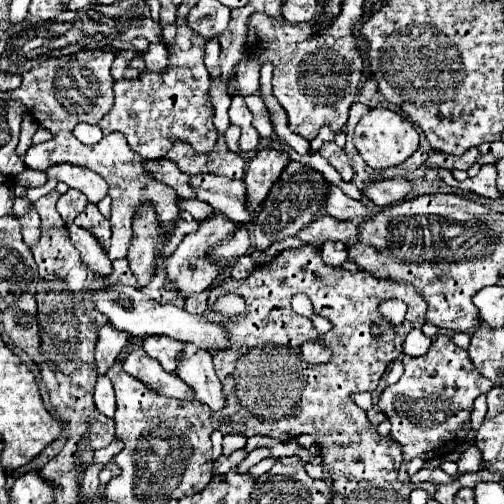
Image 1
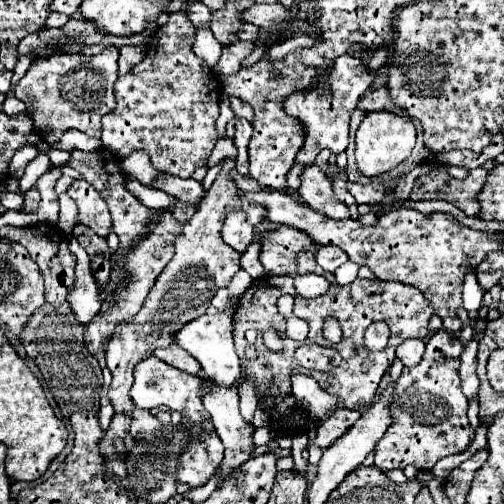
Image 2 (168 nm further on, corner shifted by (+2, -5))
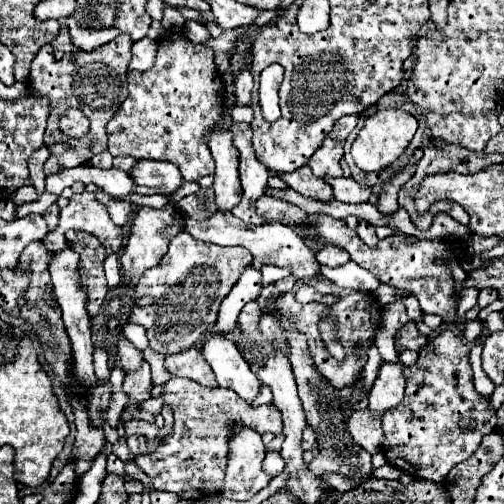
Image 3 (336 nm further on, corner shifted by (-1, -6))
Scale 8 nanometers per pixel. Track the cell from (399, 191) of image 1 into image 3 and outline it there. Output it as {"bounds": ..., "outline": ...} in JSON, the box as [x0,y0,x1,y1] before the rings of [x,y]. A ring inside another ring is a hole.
{"bounds":[325,176,371,204],"outline":[[[325,176],[325,182],[333,188],[333,198],[345,204],[361,204],[361,202],[367,202],[367,198],[371,196],[371,188],[361,186],[353,178]]]}

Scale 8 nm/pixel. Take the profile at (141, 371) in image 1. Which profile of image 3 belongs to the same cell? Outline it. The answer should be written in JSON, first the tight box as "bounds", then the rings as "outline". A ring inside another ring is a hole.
{"bounds":[135,376,283,500],"outline":[[[171,376],[163,388],[165,392],[159,398],[149,398],[143,402],[143,410],[159,412],[161,404],[169,404],[175,414],[175,426],[171,434],[163,438],[163,446],[159,446],[155,454],[137,456],[135,462],[151,478],[157,490],[175,492],[185,500],[199,500],[207,494],[221,492],[229,454],[229,438],[235,424],[249,426],[257,434],[281,434],[283,430],[281,412],[273,404],[253,408],[229,388],[205,388],[189,378],[179,376]]]}

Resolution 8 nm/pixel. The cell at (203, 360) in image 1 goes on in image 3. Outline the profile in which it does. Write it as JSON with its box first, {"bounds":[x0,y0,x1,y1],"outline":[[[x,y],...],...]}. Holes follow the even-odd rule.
{"bounds":[223,426,271,500],"outline":[[[237,426],[229,440],[229,462],[227,462],[227,476],[223,496],[231,500],[249,500],[259,490],[267,488],[271,478],[263,470],[265,446],[261,436],[255,430],[245,426]]]}

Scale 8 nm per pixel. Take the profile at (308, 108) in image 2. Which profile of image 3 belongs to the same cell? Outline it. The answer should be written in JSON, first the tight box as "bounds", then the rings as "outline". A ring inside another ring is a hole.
{"bounds":[307,116,357,178],"outline":[[[343,116],[335,122],[331,134],[323,142],[323,146],[311,156],[307,162],[309,168],[313,170],[315,176],[325,178],[325,176],[343,176],[343,170],[339,166],[339,160],[343,158],[343,146],[349,136],[349,132],[357,126],[357,116]]]}

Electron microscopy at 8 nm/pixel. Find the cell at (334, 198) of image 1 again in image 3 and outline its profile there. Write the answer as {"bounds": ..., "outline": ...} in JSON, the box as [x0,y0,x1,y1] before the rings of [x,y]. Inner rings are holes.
{"bounds":[275,166,333,200],"outline":[[[301,166],[299,170],[291,172],[291,174],[275,174],[279,176],[289,188],[293,188],[295,192],[299,192],[301,196],[309,196],[309,198],[317,198],[317,200],[331,200],[333,194],[331,194],[331,186],[313,176],[313,172],[309,170],[309,166]]]}

